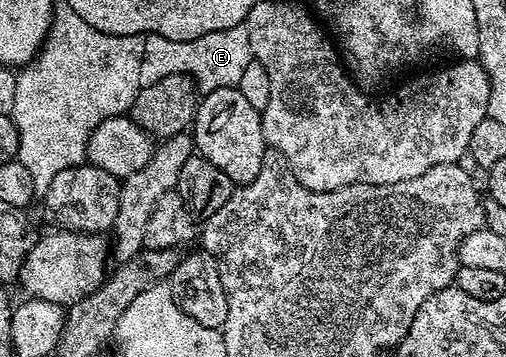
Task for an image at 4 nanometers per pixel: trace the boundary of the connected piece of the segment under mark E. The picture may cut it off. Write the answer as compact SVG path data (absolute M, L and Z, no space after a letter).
M237 24L228 30L216 30L191 40L169 40L163 36L147 35L144 39L144 58L140 62L140 82L144 88L168 74L191 76L203 93L238 85L244 70L254 59L248 42L245 24Z

